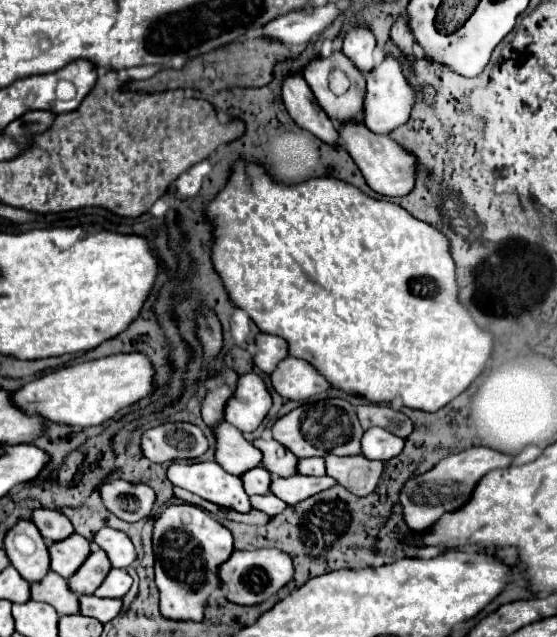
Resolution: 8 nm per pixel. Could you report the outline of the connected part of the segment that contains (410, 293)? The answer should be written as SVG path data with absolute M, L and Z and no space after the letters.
M237 160L231 168L227 184L207 204L205 216L213 226L213 238L215 238L215 244L211 250L211 262L223 280L229 300L237 308L245 310L261 332L281 336L287 342L291 356L303 358L305 362L311 362L311 366L319 366L323 378L327 378L327 382L333 388L343 390L347 394L351 392L351 394L363 396L375 404L383 404L401 396L407 408L437 412L439 408L449 404L453 398L457 398L487 366L493 350L493 336L489 332L483 332L457 300L459 288L455 282L455 264L449 252L447 238L437 228L431 228L429 224L407 214L407 210L403 210L401 206L385 200L373 200L365 196L359 188L329 176L309 178L299 184L281 184L281 182L275 182L263 166L247 160Z

